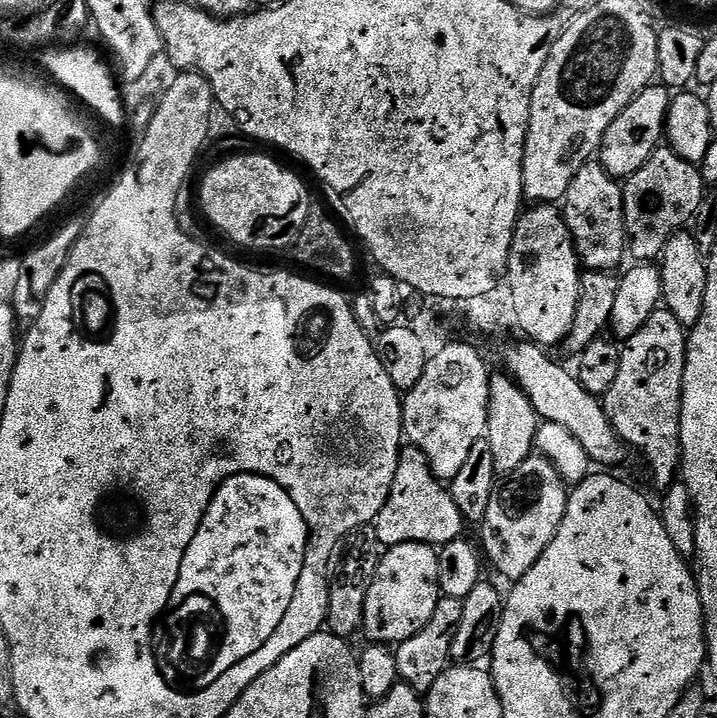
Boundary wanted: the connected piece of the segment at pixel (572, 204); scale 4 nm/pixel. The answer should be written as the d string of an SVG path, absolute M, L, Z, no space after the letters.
M593 158L574 174L570 190L562 201L564 221L576 247L576 257L585 269L593 272L612 272L626 260L628 231L624 225L624 189L621 181L614 178Z

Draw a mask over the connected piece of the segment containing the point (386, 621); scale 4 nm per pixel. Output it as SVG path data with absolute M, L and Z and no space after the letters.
M405 544L391 545L380 559L376 567L376 573L371 586L366 594L366 606L364 607L363 635L368 635L369 641L385 646L401 644L406 638L418 634L426 622L430 622L430 614L434 614L434 606L438 606L441 591L439 586L439 551L431 544Z

